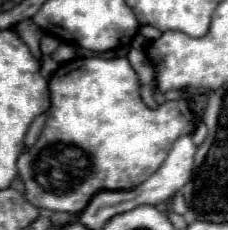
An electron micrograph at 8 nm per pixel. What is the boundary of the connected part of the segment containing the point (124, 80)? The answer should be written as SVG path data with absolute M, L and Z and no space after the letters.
M84 58L84 62L62 64L50 78L50 92L52 108L40 140L18 158L18 172L26 186L26 198L36 208L80 214L90 198L102 190L132 190L160 168L178 136L192 134L196 128L196 124L192 126L194 112L188 108L186 98L166 100L158 108L144 104L138 74L128 58Z

